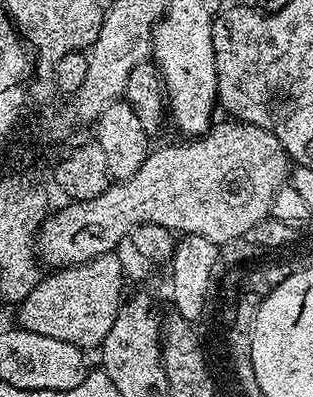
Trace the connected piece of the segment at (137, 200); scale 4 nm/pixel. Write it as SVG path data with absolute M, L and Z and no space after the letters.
M242 122L227 123L231 124L216 123L202 136L183 142L187 144L156 147L147 153L137 174L127 180L112 182L105 194L92 200L67 202L60 212L52 211L39 228L38 259L46 267L48 264L48 269L58 270L112 255L115 247L122 240L124 243L138 224L165 226L173 233L209 238L209 242L220 246L231 240L242 241L253 226L270 217L273 198L289 180L289 157L279 139L269 130Z

